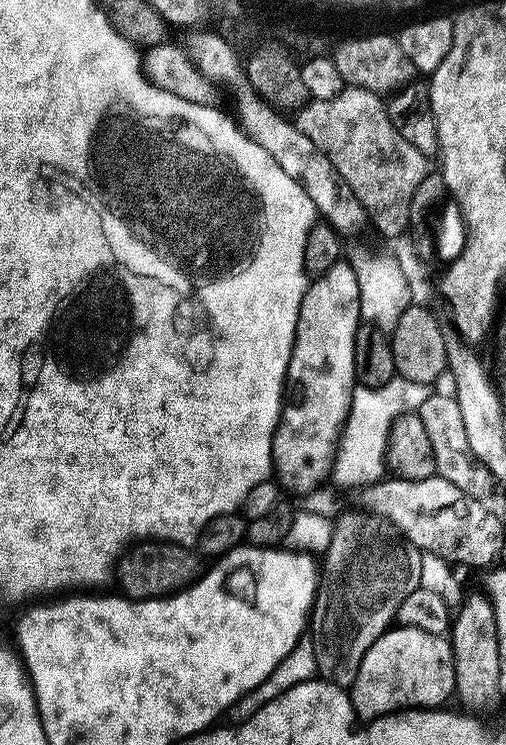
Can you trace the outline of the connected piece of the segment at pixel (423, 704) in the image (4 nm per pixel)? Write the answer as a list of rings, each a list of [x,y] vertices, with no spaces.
[[[393,626],[366,650],[362,658],[362,666],[358,666],[358,674],[350,689],[352,711],[361,721],[378,720],[382,716],[390,716],[409,710],[436,710],[448,699],[453,699],[456,691],[456,666],[452,653],[452,641],[447,635],[430,634],[426,630]]]

